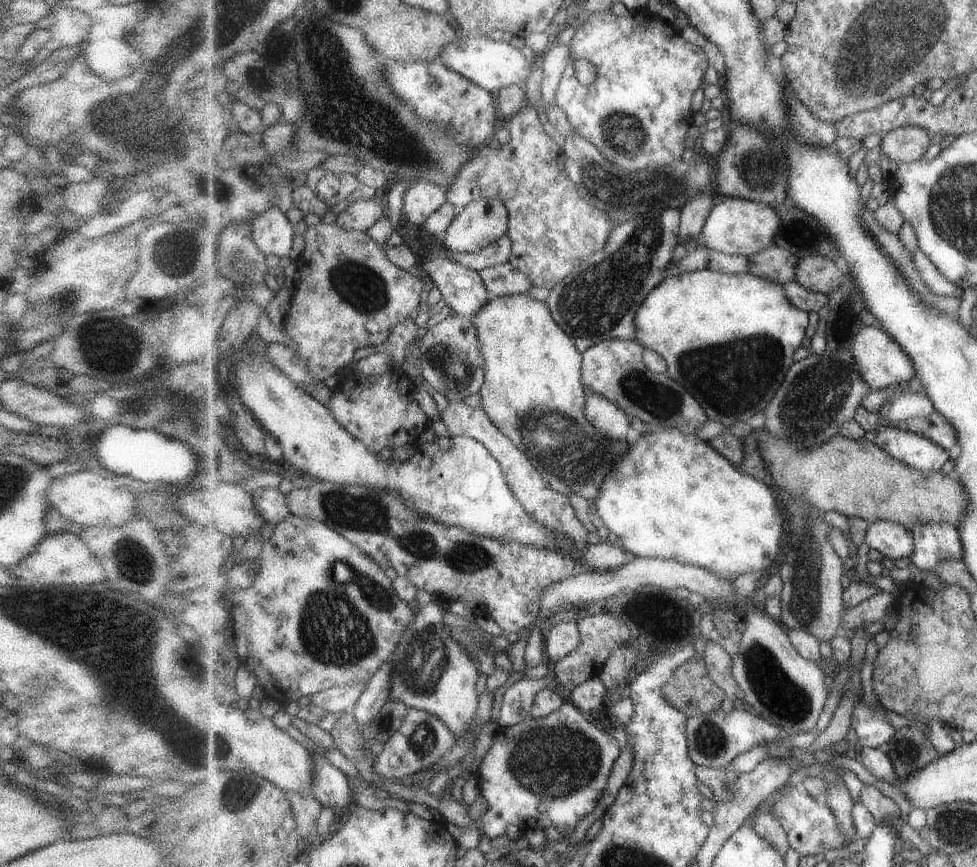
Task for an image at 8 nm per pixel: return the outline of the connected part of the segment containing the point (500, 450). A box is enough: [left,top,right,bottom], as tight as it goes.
[441,402,589,552]

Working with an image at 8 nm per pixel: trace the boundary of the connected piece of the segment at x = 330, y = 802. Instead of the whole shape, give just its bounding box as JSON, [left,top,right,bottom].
[312,756,355,836]

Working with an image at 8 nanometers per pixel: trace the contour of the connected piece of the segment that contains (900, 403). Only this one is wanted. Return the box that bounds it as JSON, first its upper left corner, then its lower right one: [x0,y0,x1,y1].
[879,390,935,426]

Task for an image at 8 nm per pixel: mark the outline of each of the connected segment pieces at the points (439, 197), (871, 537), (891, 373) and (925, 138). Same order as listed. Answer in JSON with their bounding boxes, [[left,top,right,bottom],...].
[[403,181,448,228],[865,521,916,560],[850,325,918,390],[881,125,932,165]]

